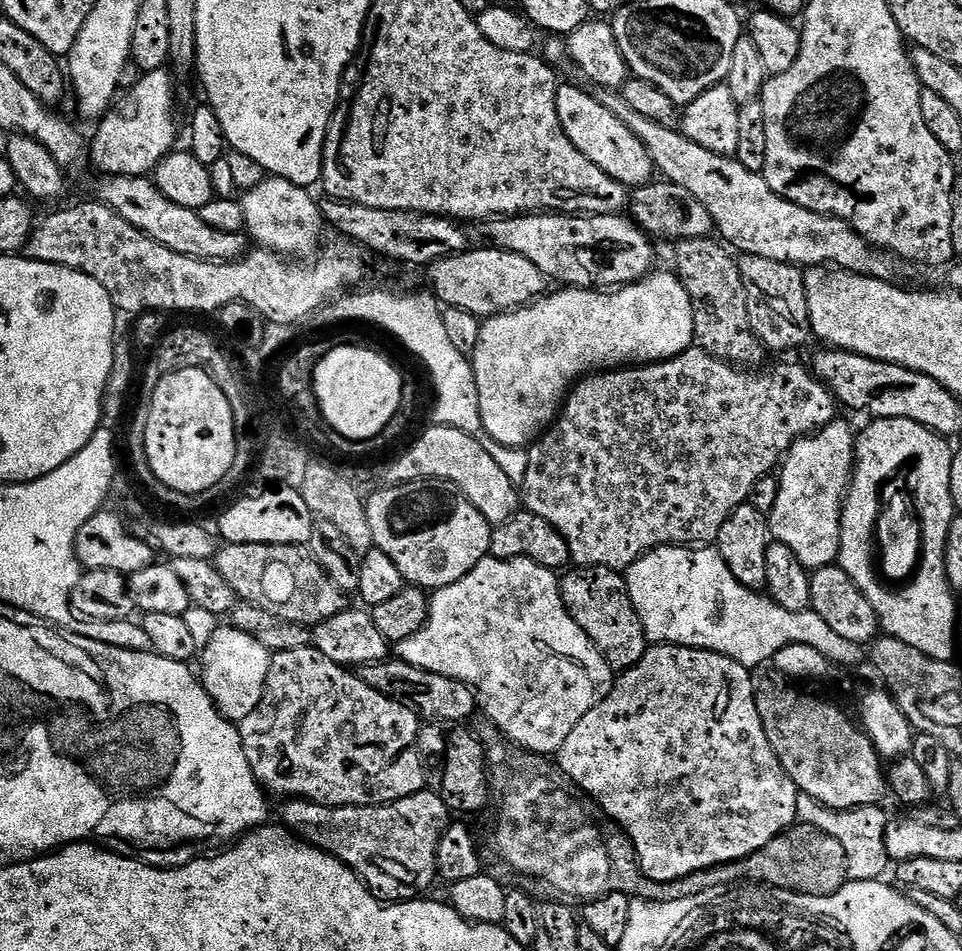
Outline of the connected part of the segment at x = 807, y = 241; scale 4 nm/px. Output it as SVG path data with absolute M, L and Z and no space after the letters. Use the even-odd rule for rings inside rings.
M605 91L599 99L602 106L606 106L606 110L610 110L626 126L630 126L630 130L642 142L642 146L646 146L655 171L659 175L661 172L664 175L661 177L667 183L682 186L682 190L690 190L690 194L694 194L694 198L698 198L698 202L702 202L702 206L706 206L706 210L710 210L710 216L718 236L720 232L719 239L725 245L735 249L737 253L745 256L774 258L776 262L797 266L835 266L846 272L879 280L892 280L895 277L896 264L898 265L897 257L893 253L876 248L870 242L863 240L847 220L811 212L778 194L774 194L774 190L770 190L770 186L765 182L761 173L746 170L746 166L739 164L733 157L710 154L710 150L690 142L685 138L683 132L675 128L658 126L658 122L650 122L650 118L642 118L642 114L637 114L634 110L630 110L630 106L626 106L624 97L619 91Z

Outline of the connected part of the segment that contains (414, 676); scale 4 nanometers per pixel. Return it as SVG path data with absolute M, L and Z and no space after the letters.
M389 658L377 664L365 664L359 669L362 677L374 690L386 694L391 700L405 704L407 708L416 709L424 718L438 720L467 721L467 716L477 711L478 697L471 688L454 678L446 678L443 674L434 674L430 670L422 670L418 666L410 666L405 660Z

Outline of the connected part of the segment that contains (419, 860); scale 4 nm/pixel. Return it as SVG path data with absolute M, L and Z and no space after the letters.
M425 790L410 798L365 808L328 808L309 800L288 798L278 817L294 836L315 844L329 856L338 858L363 880L364 885L384 902L417 899L432 883L437 883L436 863L442 834L450 823L450 810L439 791Z

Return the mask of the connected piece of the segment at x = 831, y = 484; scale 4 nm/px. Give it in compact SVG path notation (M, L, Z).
M843 418L831 420L825 428L818 428L810 436L801 436L800 439L792 443L786 455L783 457L782 463L778 468L778 479L780 489L778 490L778 502L774 502L774 510L768 513L768 528L772 532L772 540L782 546L790 546L790 550L794 550L794 556L798 558L798 562L802 562L802 566L809 570L818 568L833 567L840 559L840 539L842 538L842 510L844 509L844 498L848 495L848 490L852 486L852 469L856 467L856 437L857 433L852 432L852 428Z

